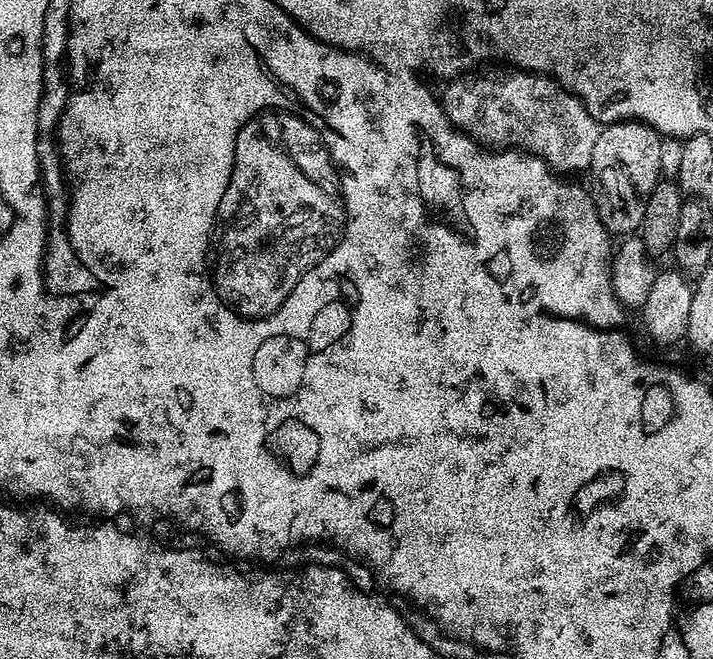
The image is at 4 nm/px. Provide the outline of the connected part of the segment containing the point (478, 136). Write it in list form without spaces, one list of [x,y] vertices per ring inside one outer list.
[[[508,70],[505,76],[500,76],[497,80],[487,80],[484,76],[476,76],[480,74],[472,74],[467,78],[453,78],[443,85],[444,100],[442,96],[442,107],[446,118],[459,132],[475,140],[481,146],[487,146],[492,150],[527,150],[529,153],[535,154],[540,159],[546,161],[549,169],[557,174],[565,174],[564,172],[584,172],[587,173],[592,166],[592,159],[594,158],[594,146],[598,142],[598,134],[600,133],[602,125],[592,117],[590,110],[586,110],[586,106],[580,99],[574,95],[573,92],[568,91],[567,88],[561,86],[557,80],[553,80],[551,76],[537,74],[535,72],[525,72],[523,70]]]

